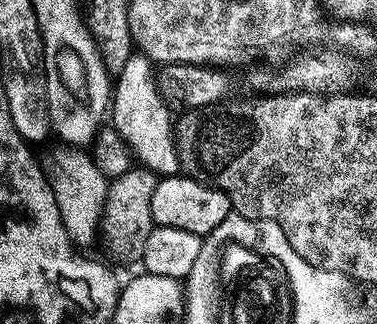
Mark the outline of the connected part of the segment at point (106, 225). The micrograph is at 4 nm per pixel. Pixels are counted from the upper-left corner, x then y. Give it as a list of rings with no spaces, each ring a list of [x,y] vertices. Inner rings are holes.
[[[137,164],[123,176],[110,181],[109,190],[104,191],[105,203],[101,205],[99,242],[109,249],[109,254],[117,262],[140,263],[143,248],[147,248],[147,236],[153,231],[151,216],[151,172],[146,166]]]

